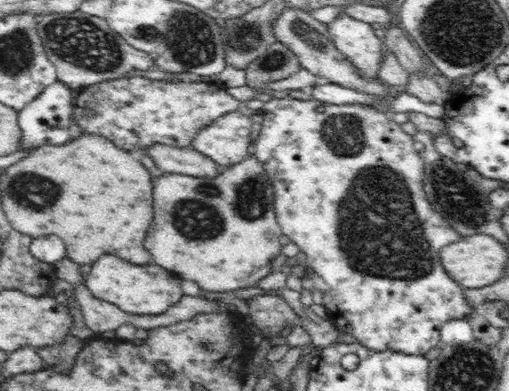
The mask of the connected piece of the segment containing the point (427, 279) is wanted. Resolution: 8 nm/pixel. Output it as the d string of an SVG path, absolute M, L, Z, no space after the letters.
M271 98L264 102L260 113L263 115L260 135L254 142L254 156L265 166L265 172L273 184L273 204L281 232L296 243L306 254L306 268L314 287L323 293L323 305L329 313L331 322L338 331L354 335L358 343L371 351L394 351L424 356L426 351L440 345L440 327L452 318L464 319L474 311L464 288L446 272L441 262L441 252L450 244L457 243L462 235L453 228L441 215L430 209L431 203L424 191L425 160L414 150L414 138L402 131L401 125L390 119L388 113L362 104L327 104L316 100L294 98Z

